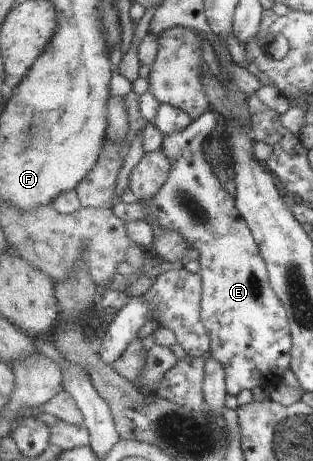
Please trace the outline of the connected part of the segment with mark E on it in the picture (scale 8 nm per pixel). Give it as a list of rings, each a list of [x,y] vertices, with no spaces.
[[[215,111],[205,113],[193,120],[192,124],[180,132],[166,135],[164,154],[172,160],[170,176],[158,196],[150,202],[136,201],[132,204],[119,201],[113,212],[125,222],[148,222],[162,226],[163,230],[176,230],[184,238],[187,245],[199,253],[199,274],[203,281],[201,302],[201,318],[211,337],[211,356],[224,364],[226,372],[227,394],[238,396],[242,390],[254,390],[257,386],[284,382],[286,370],[291,370],[293,356],[293,333],[291,332],[289,314],[277,293],[274,292],[269,278],[269,269],[261,249],[250,231],[247,221],[237,210],[235,198],[224,190],[220,180],[212,170],[212,166],[204,152],[204,140],[220,126],[220,115]]]

